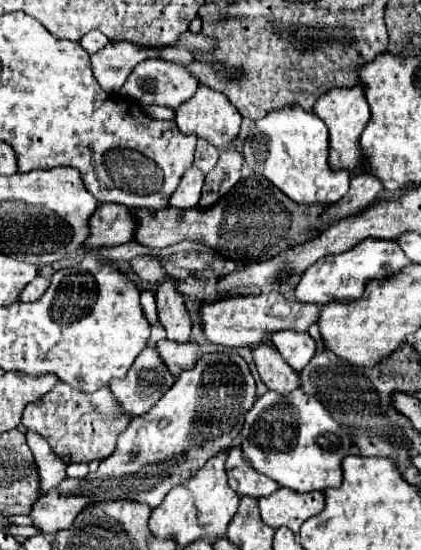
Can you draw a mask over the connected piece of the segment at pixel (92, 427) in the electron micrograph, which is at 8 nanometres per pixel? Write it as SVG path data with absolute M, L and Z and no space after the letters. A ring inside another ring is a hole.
M59 382L47 396L27 404L23 410L23 424L27 430L41 434L61 460L71 462L91 462L105 460L115 452L117 436L127 428L131 416L121 408L109 386L97 392L83 392Z

